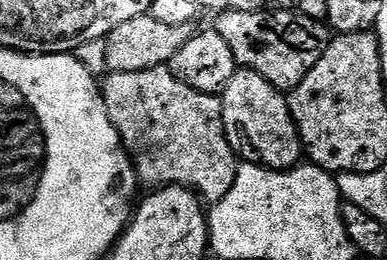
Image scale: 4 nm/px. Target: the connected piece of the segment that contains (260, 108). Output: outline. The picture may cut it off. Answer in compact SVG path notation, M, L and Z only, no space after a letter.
M236 70L235 75L223 88L221 98L223 101L225 137L232 149L244 160L270 167L272 171L290 171L298 168L299 162L304 162L303 142L299 136L297 125L291 116L288 96L284 92L278 91L273 85L269 85L269 81L265 81L265 77L261 77L256 71Z

